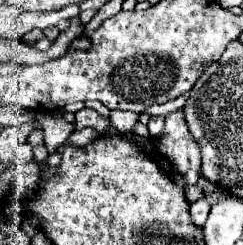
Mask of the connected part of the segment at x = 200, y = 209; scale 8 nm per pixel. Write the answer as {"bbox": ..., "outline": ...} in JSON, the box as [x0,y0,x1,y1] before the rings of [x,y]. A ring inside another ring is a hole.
{"bbox":[190,199,210,227],"outline":[[[198,199],[196,203],[190,205],[190,215],[196,227],[202,227],[206,223],[206,217],[210,213],[210,201],[208,199]]]}

